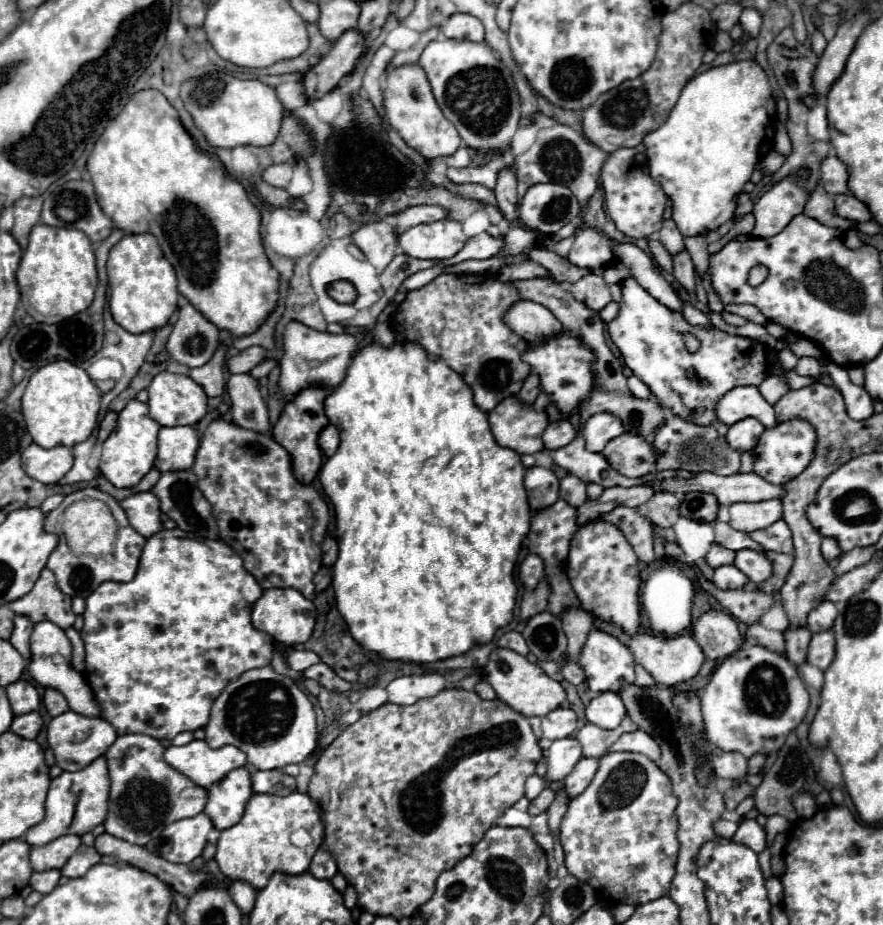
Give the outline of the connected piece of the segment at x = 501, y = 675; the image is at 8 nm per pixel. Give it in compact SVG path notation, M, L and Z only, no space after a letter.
M495 647L493 653L489 655L489 661L487 661L483 673L485 673L483 675L485 681L495 689L497 697L525 717L531 717L531 715L543 717L567 701L565 689L557 681L547 677L539 665L529 663L523 655L517 655L515 651Z

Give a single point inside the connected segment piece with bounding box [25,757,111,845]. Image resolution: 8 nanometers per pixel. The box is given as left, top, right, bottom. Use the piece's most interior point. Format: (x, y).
(85, 793)

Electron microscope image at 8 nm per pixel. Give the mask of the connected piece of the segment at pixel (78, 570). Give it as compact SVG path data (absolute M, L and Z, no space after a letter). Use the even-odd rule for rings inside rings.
M87 487L65 496L59 507L46 515L44 529L59 537L59 545L47 561L47 569L53 571L57 585L65 595L85 599L105 581L127 583L135 577L139 557L145 545L145 537L139 535L129 525L123 509L111 495L99 489ZM81 499L93 499L93 501L81 501ZM71 501L77 501L77 503L71 505ZM83 553L89 553L89 555L83 555Z

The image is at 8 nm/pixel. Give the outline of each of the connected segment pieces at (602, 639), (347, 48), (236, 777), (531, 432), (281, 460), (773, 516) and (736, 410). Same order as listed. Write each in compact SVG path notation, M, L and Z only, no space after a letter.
M593 629L589 633L589 637L583 645L583 653L579 657L579 663L585 669L587 685L591 691L615 691L617 693L635 681L635 671L633 671L635 661L633 661L631 651L623 643L619 643L613 635L601 633L597 629Z
M347 31L335 41L331 51L303 75L303 93L309 101L321 99L325 93L333 91L339 81L353 71L363 55L363 35L357 31Z
M245 767L233 769L221 781L213 783L209 789L209 801L203 809L211 817L213 825L223 831L241 821L245 805L253 795L251 773Z
M511 395L489 413L489 423L499 445L525 455L543 449L541 435L549 425L549 417L545 411L535 411L533 405Z
M223 417L213 419L203 431L195 465L191 469L197 477L197 487L209 499L213 517L217 519L219 539L229 545L245 563L245 569L257 579L263 589L293 587L305 597L315 597L313 577L321 567L321 543L329 527L329 507L313 485L303 485L293 475L291 455L281 447L271 433L249 431L237 427Z
M767 499L757 503L733 503L729 507L729 513L731 513L729 525L745 533L765 529L783 517L779 499Z
M757 387L731 389L725 397L721 397L715 413L717 413L717 419L721 423L727 423L727 425L733 425L733 423L747 419L747 417L759 419L767 429L777 425L773 405L769 405L763 399L763 395L759 393Z

